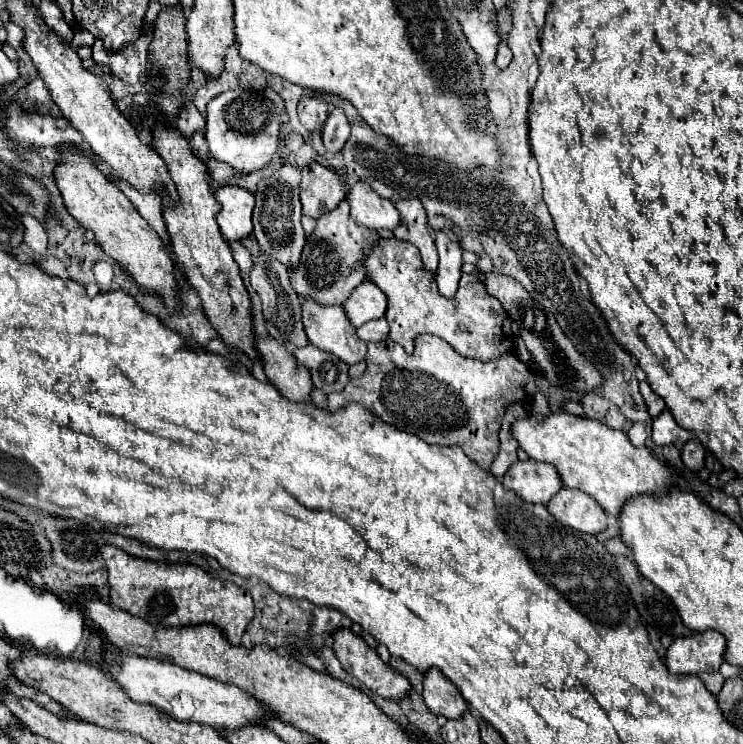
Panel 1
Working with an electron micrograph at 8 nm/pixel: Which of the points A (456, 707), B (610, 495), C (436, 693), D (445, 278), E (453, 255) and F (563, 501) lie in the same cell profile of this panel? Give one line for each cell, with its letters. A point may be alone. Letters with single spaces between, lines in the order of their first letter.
A C
B
D E
F

